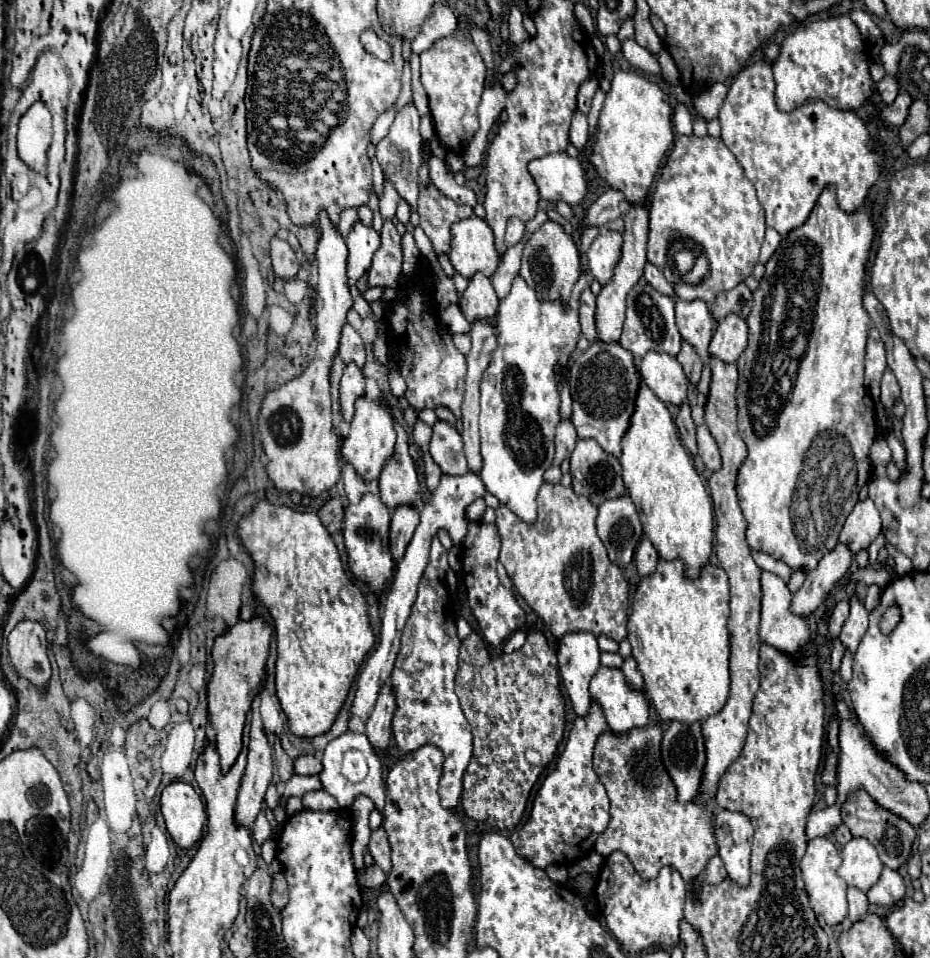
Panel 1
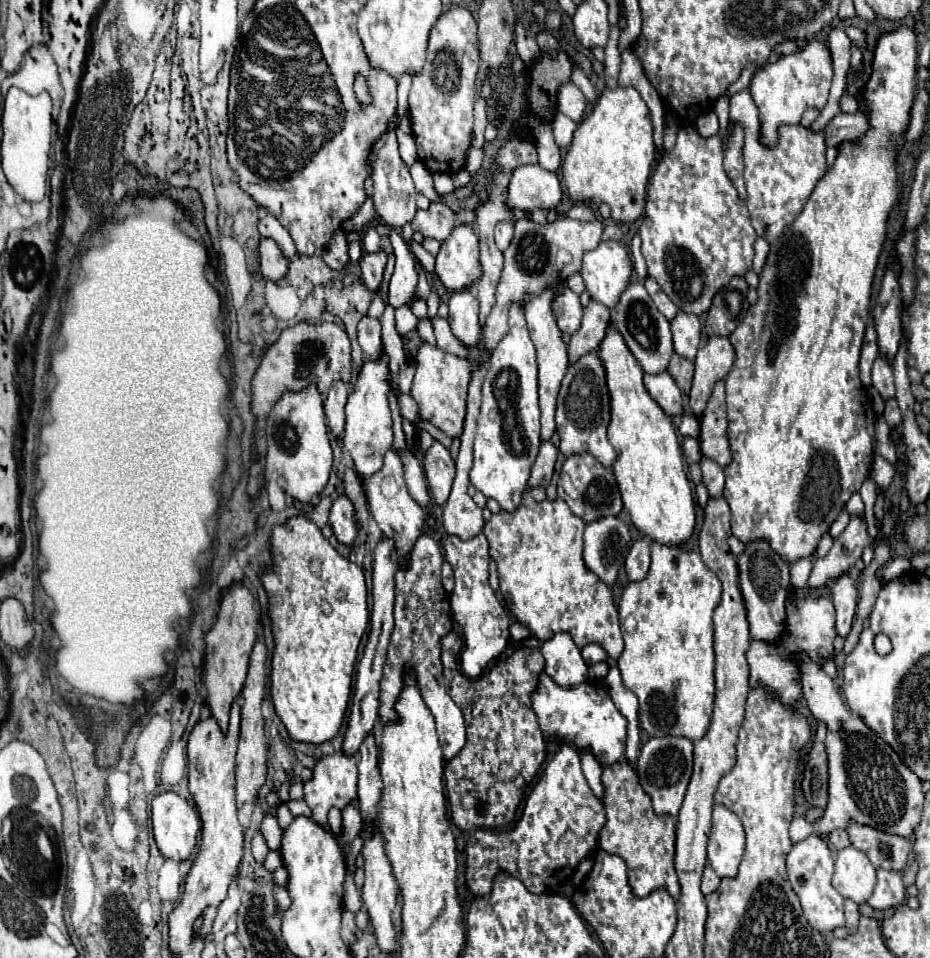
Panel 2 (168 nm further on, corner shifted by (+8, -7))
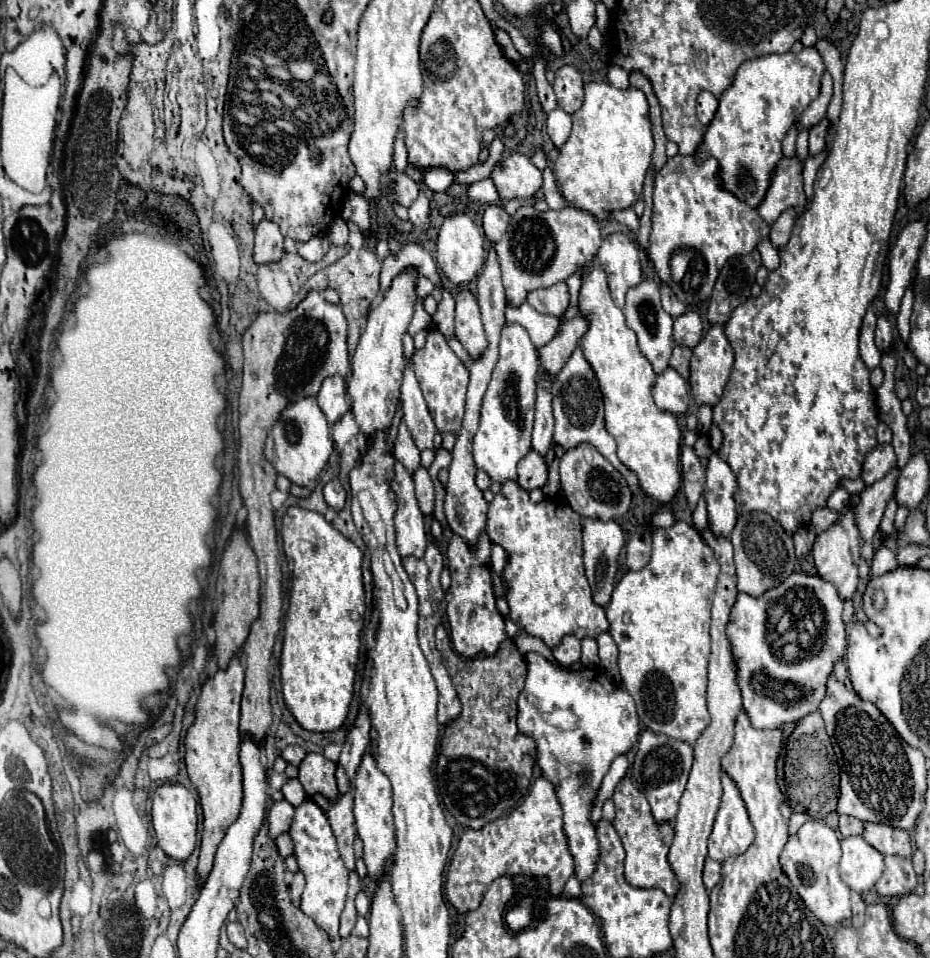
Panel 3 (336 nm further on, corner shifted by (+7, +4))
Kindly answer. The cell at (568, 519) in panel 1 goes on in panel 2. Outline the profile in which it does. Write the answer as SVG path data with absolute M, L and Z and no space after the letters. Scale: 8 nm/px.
M525 492L521 508L513 514L505 510L493 514L493 518L483 528L483 534L489 540L489 554L499 568L499 590L509 610L533 632L535 638L549 640L557 632L565 632L579 648L587 644L599 644L611 658L619 658L623 652L619 614L609 586L601 582L597 574L593 574L583 562L583 530L585 522L569 510L565 500L555 498L535 502Z

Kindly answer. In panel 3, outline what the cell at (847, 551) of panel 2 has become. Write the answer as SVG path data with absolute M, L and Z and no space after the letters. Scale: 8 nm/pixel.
M894 467L884 479L876 481L874 485L870 485L862 491L860 503L856 507L856 523L858 523L862 541L874 539L880 519L884 515L884 507L894 495L894 485L896 485L898 475L900 475L900 471Z

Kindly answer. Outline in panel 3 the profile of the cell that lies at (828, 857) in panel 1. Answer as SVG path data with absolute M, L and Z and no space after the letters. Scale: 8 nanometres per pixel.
M806 821L796 835L792 835L780 853L780 865L786 877L796 887L806 907L824 923L840 925L852 917L850 913L850 887L838 875L840 863L840 837L824 821Z

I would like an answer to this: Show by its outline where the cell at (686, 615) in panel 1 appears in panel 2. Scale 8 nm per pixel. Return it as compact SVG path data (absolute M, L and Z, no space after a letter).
M651 546L651 570L645 580L631 582L619 602L619 623L625 650L619 656L623 684L639 698L639 720L649 736L683 736L699 740L705 736L715 706L715 652L713 612L721 600L721 582L701 560L699 552L679 546Z

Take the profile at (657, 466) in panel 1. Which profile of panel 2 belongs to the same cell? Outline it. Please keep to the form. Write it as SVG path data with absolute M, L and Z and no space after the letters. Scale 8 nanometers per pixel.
M609 326L607 336L599 346L599 356L607 370L611 394L611 424L607 436L617 454L613 474L623 498L623 508L641 534L647 534L657 544L681 546L695 532L695 502L673 424L645 390L643 368L613 326Z

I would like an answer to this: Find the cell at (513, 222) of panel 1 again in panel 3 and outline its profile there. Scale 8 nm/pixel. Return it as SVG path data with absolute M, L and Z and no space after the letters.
M492 203L486 207L484 217L482 217L482 227L490 243L496 243L502 239L502 235L508 229L508 223L510 223L510 215L502 209L500 203Z

